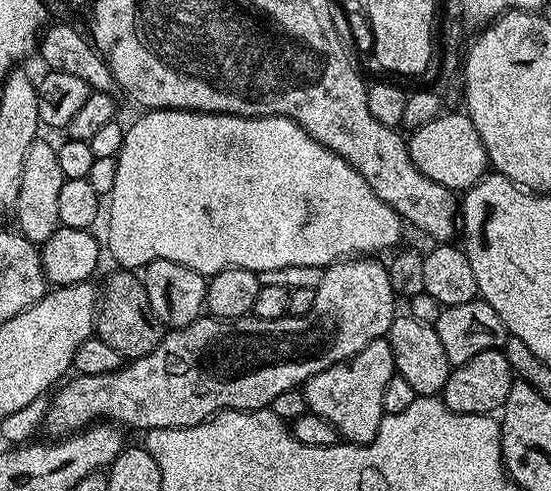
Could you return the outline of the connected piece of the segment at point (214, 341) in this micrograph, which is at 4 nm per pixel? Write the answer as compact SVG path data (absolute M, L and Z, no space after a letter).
M351 257L331 263L323 270L322 280L314 293L312 309L304 317L203 317L187 327L167 330L160 345L156 345L152 353L131 358L114 371L91 375L75 374L74 379L67 378L53 392L54 400L49 400L44 431L50 434L47 436L61 437L81 431L99 421L109 421L123 428L135 427L139 433L145 433L165 427L191 427L197 423L205 423L219 411L260 411L269 408L286 390L301 388L316 373L324 373L324 369L360 353L364 345L389 336L396 314L396 294L387 264L377 263L378 261L374 257Z

